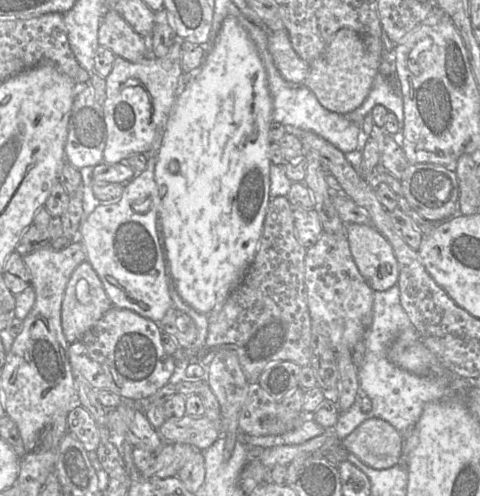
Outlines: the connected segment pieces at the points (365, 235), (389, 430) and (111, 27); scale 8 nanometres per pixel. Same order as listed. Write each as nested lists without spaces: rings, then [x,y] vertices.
[[[349,224],[346,236],[354,262],[373,291],[386,291],[397,284],[399,266],[388,240],[371,225]]]
[[[370,418],[340,443],[348,452],[373,469],[388,469],[403,461],[405,435],[379,418]]]
[[[108,9],[104,14],[98,30],[98,43],[111,50],[115,56],[131,62],[139,62],[149,56],[149,40],[138,34],[114,9]]]

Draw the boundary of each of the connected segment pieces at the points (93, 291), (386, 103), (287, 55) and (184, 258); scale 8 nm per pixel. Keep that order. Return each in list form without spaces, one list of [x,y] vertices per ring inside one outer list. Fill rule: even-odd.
[[[84,261],[73,271],[63,297],[61,324],[66,340],[72,344],[81,339],[113,307],[103,284],[88,261]]]
[[[378,73],[364,102],[344,116],[349,121],[361,124],[372,108],[378,104],[395,114],[398,120],[399,131],[392,137],[396,142],[400,143],[403,135],[404,111],[399,80],[396,77],[396,73],[394,76],[385,76],[383,73]]]
[[[287,30],[269,32],[268,49],[281,76],[288,82],[302,83],[309,71],[309,64],[294,51]]]
[[[227,16],[218,35],[207,50],[205,60],[198,71],[187,75],[187,85],[177,95],[173,109],[168,117],[161,146],[156,156],[154,180],[159,186],[161,205],[159,206],[157,234],[167,260],[167,272],[182,300],[199,313],[209,315],[224,303],[230,293],[240,284],[247,269],[252,264],[260,238],[270,197],[270,166],[268,149],[271,143],[269,130],[273,122],[273,101],[268,88],[267,72],[248,31],[240,24],[237,17]],[[177,162],[178,170],[171,173],[168,164]]]

